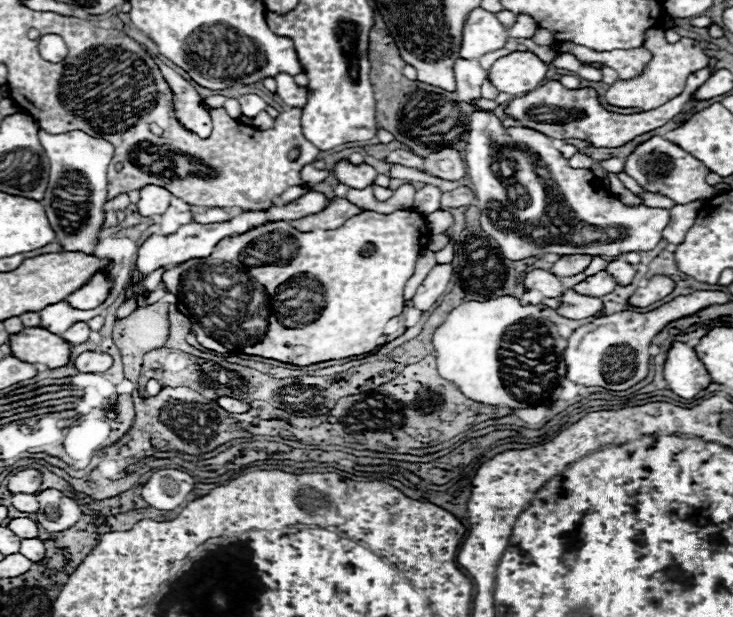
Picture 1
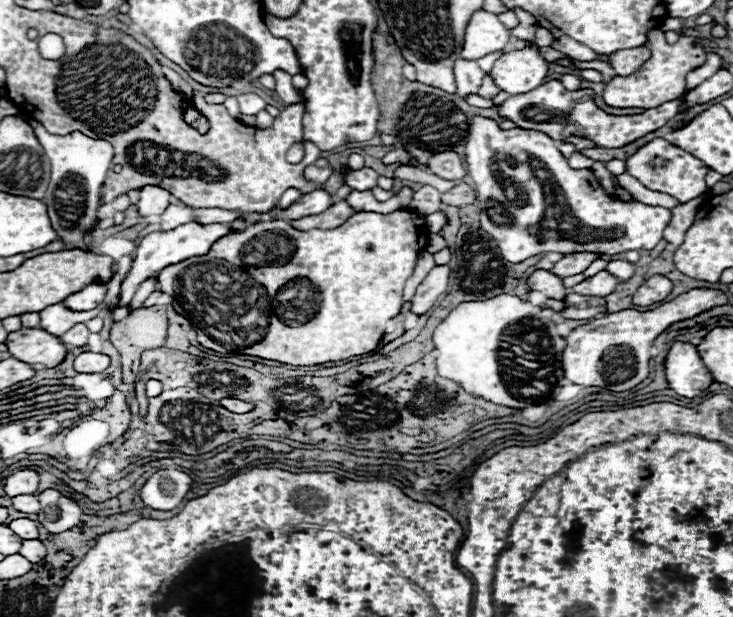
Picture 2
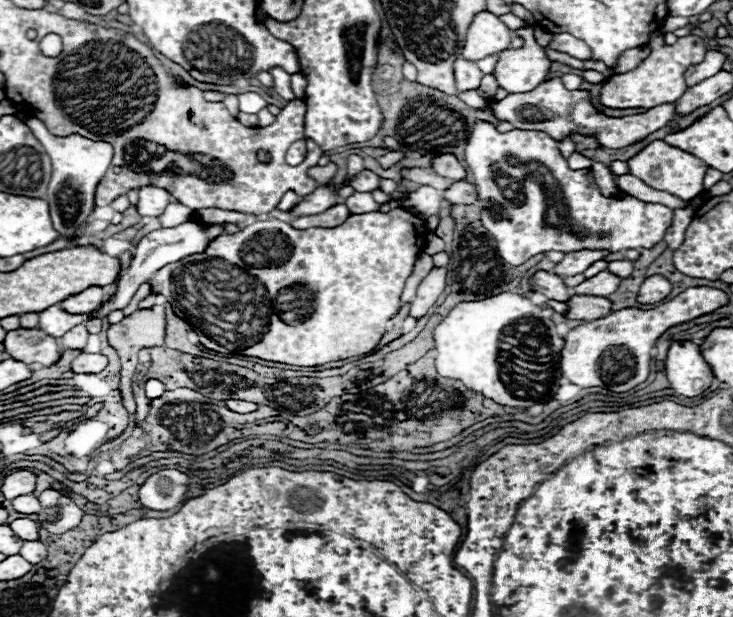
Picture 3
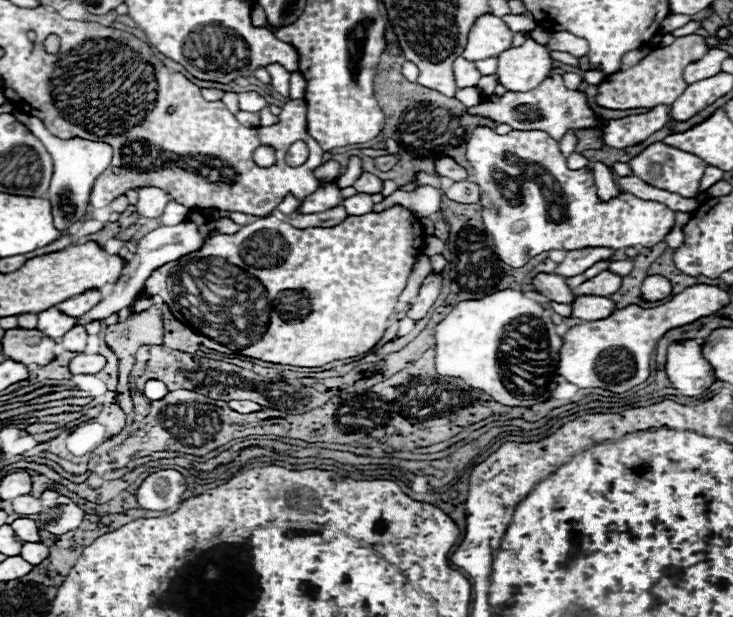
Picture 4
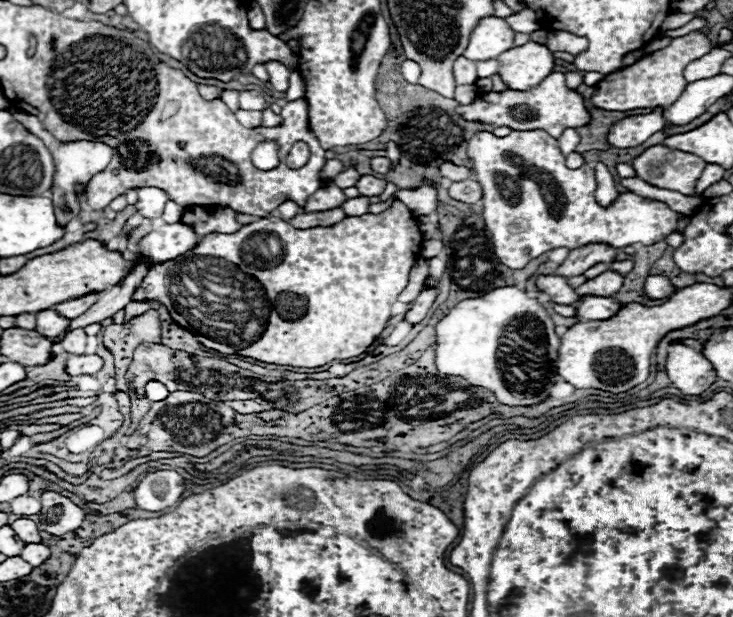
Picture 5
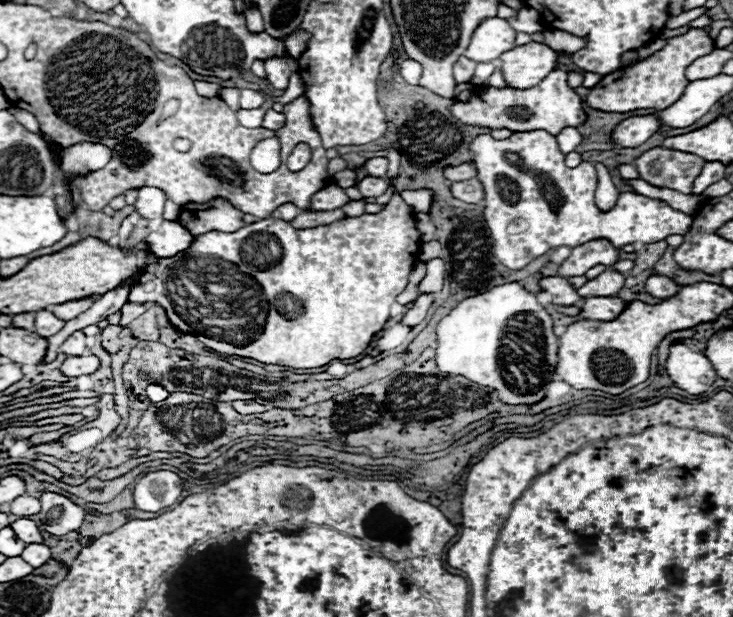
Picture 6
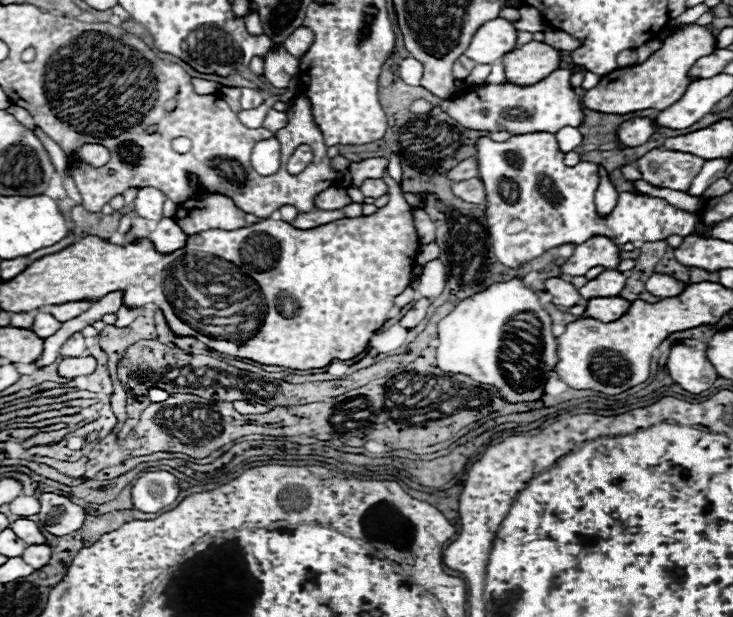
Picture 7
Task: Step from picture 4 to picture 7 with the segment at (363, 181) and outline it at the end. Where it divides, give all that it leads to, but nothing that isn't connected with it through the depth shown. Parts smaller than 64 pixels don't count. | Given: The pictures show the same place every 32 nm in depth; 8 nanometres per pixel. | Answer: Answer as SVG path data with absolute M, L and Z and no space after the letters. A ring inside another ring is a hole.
M376 178L376 180L366 180L360 190L362 190L364 196L370 196L370 198L380 198L380 196L384 196L384 194L388 192L386 184L384 184L380 178Z

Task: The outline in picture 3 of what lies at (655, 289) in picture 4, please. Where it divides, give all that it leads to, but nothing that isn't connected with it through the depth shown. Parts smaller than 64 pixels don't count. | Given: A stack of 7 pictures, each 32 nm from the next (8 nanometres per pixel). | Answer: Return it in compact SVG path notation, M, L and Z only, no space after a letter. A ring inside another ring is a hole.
M656 274L656 276L650 276L644 280L640 292L638 292L638 302L640 304L654 304L654 302L660 302L664 300L672 290L672 284L668 278Z

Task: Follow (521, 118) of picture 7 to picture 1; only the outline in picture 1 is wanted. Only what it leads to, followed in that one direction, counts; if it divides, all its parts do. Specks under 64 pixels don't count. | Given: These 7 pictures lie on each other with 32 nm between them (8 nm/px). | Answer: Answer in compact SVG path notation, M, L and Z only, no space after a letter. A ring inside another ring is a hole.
M710 58L706 68L692 72L688 76L688 80L686 80L684 92L676 100L670 100L668 104L662 104L660 108L654 108L654 110L648 110L648 112L640 112L640 114L628 114L628 116L612 114L612 112L604 110L598 104L596 90L592 90L592 88L568 90L558 80L550 80L544 86L528 92L524 96L512 98L506 104L506 114L512 116L518 124L522 124L526 128L540 130L540 132L544 132L550 138L558 138L558 140L580 138L580 140L592 142L596 148L618 148L618 146L628 144L630 140L634 140L640 134L646 134L650 130L656 130L656 128L664 126L668 120L672 120L676 114L680 114L684 110L684 104L690 100L692 92L714 74L714 64L716 64L716 58Z

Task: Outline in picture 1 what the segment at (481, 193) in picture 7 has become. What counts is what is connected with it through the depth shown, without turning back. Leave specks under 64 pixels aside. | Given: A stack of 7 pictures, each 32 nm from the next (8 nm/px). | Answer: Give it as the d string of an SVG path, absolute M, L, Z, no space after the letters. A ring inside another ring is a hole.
M458 186L442 194L444 208L464 208L464 206L470 206L472 202L474 202L474 192L468 186Z

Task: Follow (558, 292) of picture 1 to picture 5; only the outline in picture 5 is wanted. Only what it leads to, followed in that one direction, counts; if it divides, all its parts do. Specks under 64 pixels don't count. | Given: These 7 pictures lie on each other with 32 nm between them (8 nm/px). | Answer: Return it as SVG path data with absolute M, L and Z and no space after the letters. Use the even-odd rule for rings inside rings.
M538 276L536 286L540 292L546 292L552 296L552 302L556 304L576 304L580 300L580 296L576 294L576 290L566 282L566 278L560 276Z

